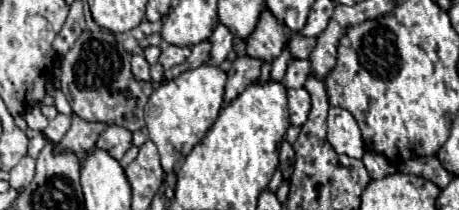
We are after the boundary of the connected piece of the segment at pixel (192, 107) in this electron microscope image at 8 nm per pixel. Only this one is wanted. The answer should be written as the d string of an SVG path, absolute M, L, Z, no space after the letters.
M203 64L195 70L179 74L175 80L163 82L149 96L145 110L145 126L149 130L149 138L159 150L165 176L171 174L177 168L177 164L203 140L203 136L219 116L225 80L227 74L221 68Z

